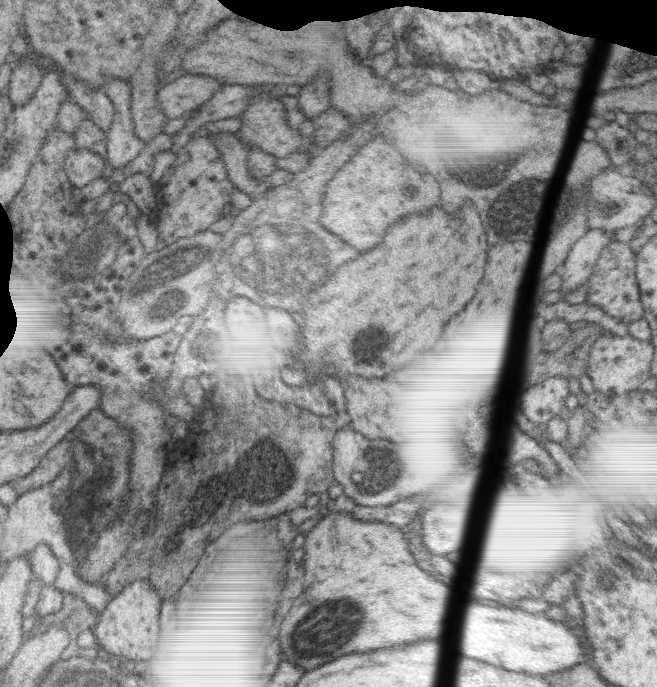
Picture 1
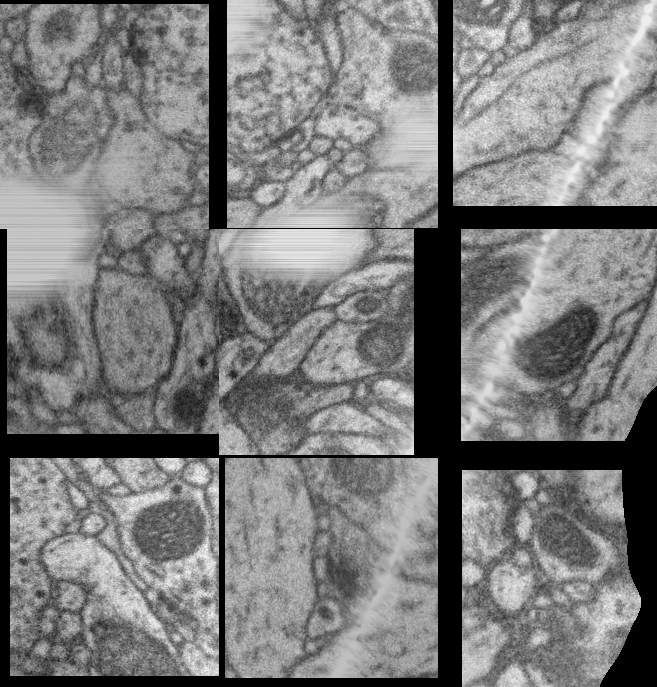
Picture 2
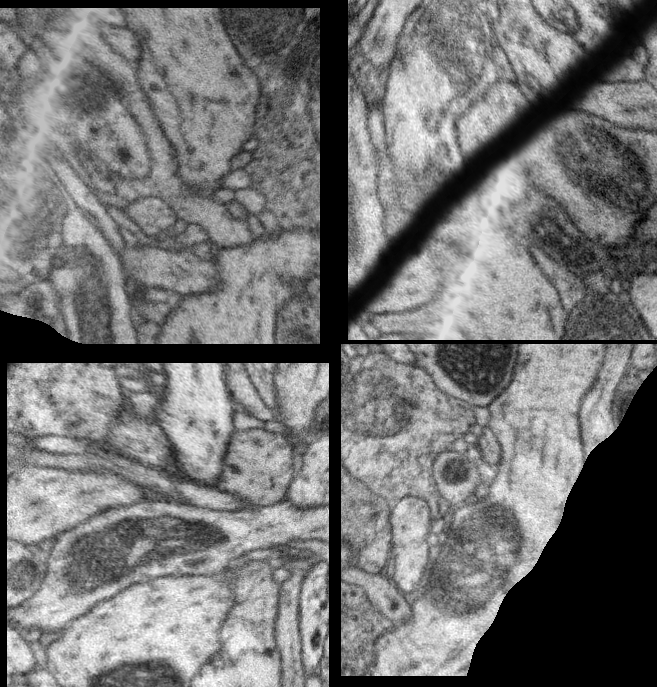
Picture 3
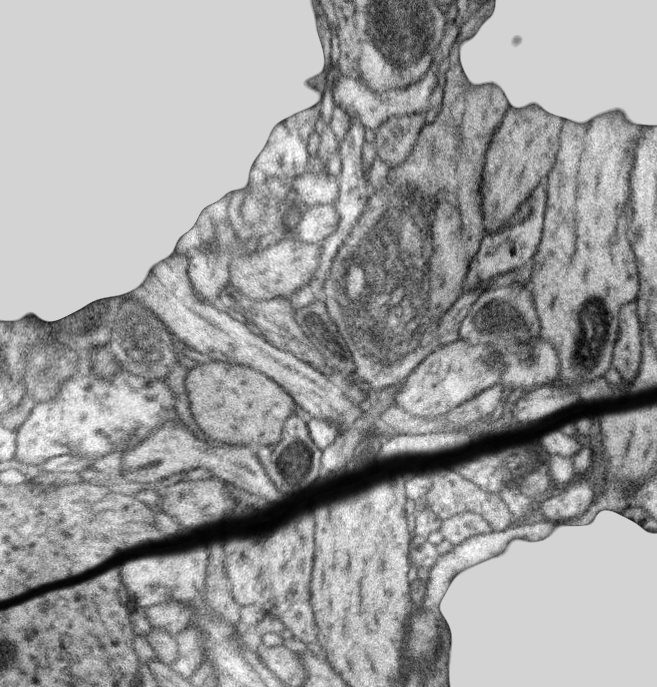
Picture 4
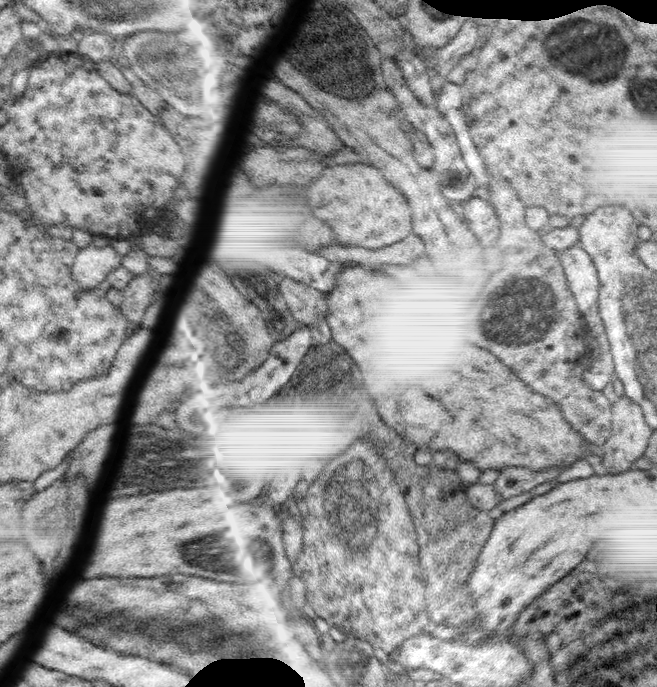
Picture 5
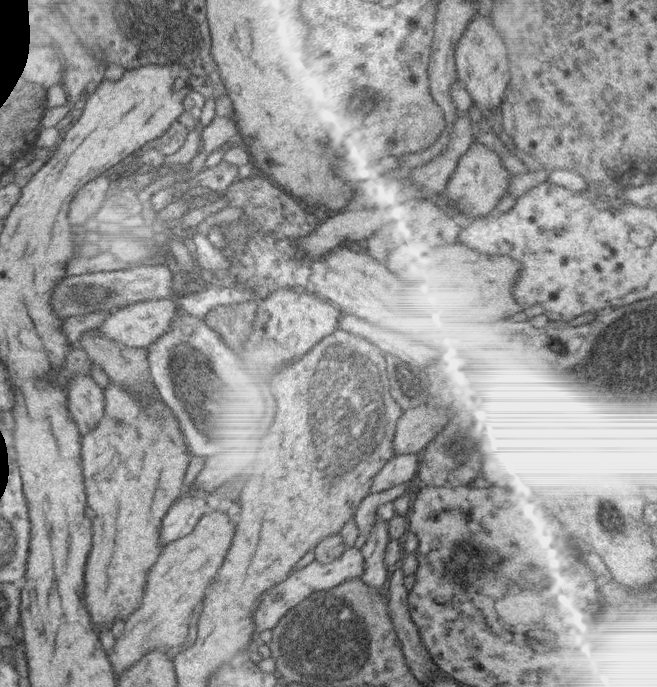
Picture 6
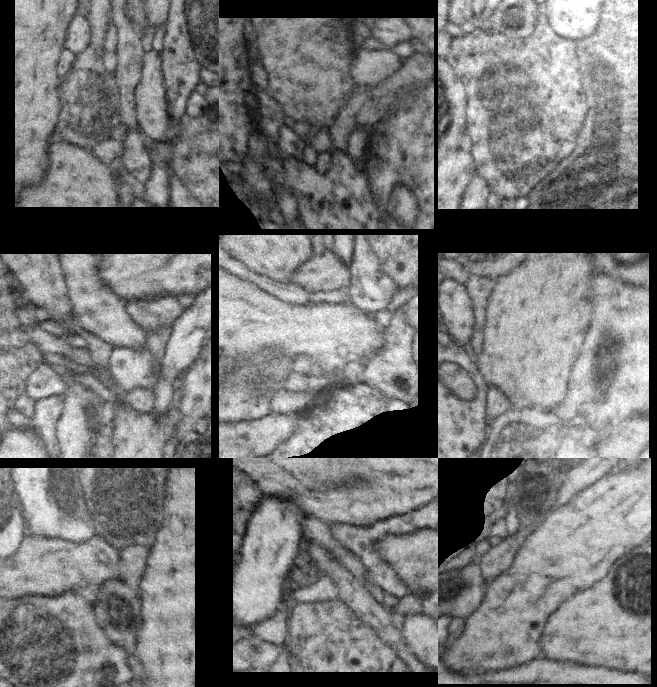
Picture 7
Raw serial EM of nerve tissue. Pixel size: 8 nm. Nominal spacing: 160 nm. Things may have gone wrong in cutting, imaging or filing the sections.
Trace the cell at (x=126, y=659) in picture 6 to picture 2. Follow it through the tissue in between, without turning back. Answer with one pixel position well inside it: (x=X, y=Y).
(x=525, y=191)

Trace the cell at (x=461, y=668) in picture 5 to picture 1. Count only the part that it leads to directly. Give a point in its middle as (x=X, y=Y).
(x=132, y=624)

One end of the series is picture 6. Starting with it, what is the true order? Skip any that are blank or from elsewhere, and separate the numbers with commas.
6, 4, 2, 5, 3, 7, 1

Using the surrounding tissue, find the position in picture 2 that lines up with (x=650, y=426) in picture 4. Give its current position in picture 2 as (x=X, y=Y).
(x=606, y=509)

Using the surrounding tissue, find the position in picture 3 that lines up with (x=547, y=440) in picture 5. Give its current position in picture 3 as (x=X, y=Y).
(x=187, y=208)

